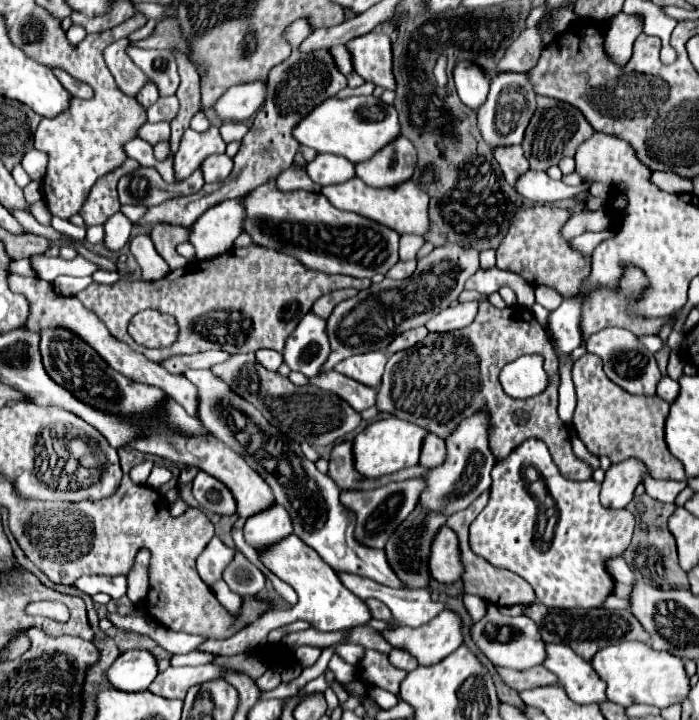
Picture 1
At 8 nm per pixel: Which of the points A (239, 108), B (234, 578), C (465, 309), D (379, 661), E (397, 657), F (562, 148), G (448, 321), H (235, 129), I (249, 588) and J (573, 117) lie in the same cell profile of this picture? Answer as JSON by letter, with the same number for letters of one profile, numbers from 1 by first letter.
{"A":1,"B":2,"C":3,"D":4,"E":5,"F":6,"G":3,"H":7,"I":2,"J":6}

